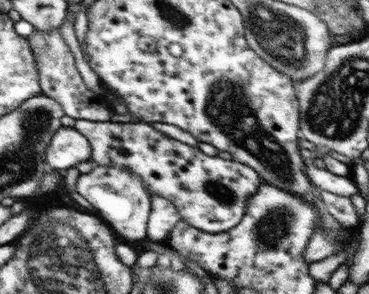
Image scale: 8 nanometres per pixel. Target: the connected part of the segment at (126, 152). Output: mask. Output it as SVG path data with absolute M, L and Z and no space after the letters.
M79 119L75 121L73 128L77 129L77 132L84 133L91 141L93 162L105 167L120 167L141 177L152 197L163 197L171 201L177 208L177 213L181 215L181 221L203 232L223 233L238 226L245 215L247 199L257 193L259 185L263 182L253 168L233 160L223 160L218 156L207 156L199 148L191 148L188 144L165 136L155 130L151 123L121 123L111 120L97 122Z

